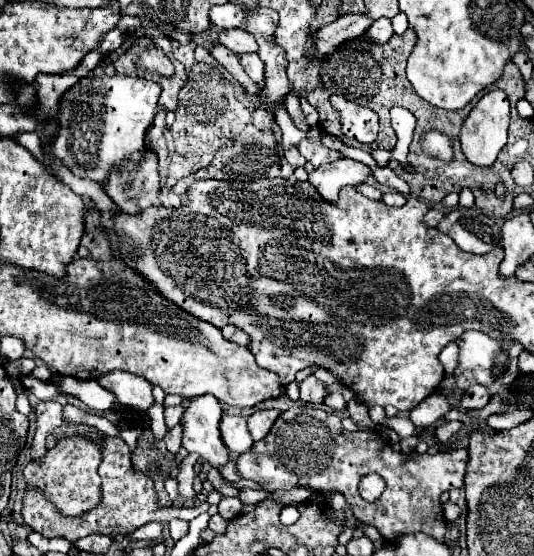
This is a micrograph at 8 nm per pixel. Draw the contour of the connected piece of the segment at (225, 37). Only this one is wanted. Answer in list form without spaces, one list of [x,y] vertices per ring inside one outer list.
[[[228,29],[220,33],[220,43],[224,47],[228,47],[232,53],[236,55],[244,55],[244,53],[256,53],[258,51],[258,43],[254,41],[254,37],[250,37],[250,33],[242,31],[242,29]]]

